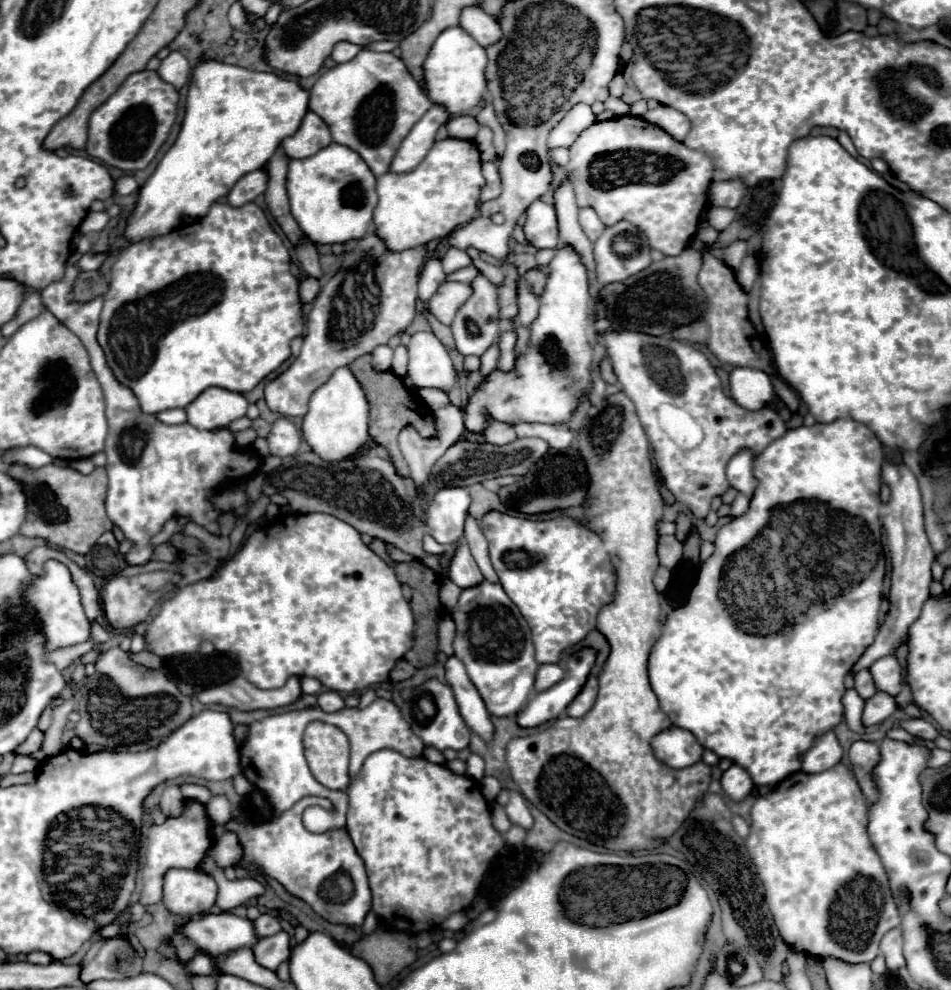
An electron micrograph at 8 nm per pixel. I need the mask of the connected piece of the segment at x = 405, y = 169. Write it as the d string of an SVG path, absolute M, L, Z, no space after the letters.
M433 104L429 112L411 128L407 138L401 142L393 162L391 162L391 172L393 174L409 174L419 166L419 162L427 156L431 146L435 144L435 132L441 124L449 120L449 114L443 106Z

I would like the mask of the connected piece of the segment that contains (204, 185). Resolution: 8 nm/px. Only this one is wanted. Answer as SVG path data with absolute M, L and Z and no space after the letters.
M201 60L193 68L193 78L189 82L181 132L175 144L157 164L155 172L139 188L135 208L125 222L125 238L131 244L145 242L147 238L157 238L159 234L169 234L175 230L183 216L203 218L213 202L225 198L235 182L247 172L261 168L273 156L281 140L299 128L305 112L309 110L307 102L309 92L305 92L297 82L283 80L269 72L253 72L247 68L223 64L217 60Z

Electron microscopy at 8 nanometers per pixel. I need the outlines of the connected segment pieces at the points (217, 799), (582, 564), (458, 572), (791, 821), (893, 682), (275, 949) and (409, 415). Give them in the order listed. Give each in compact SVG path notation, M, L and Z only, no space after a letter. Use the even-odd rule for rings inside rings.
M213 796L205 804L205 810L207 816L217 824L225 824L231 818L231 802L227 800L227 796Z
M489 510L481 520L481 530L489 542L489 558L505 594L515 602L515 606L519 606L523 618L527 618L527 624L531 626L537 662L559 662L561 654L567 648L579 644L587 638L591 630L595 630L599 610L613 602L617 572L609 550L593 530L569 516L529 520L523 516L511 516L507 512Z
M459 540L455 544L455 554L451 558L451 564L449 564L449 572L447 576L459 586L459 588L471 588L471 586L477 586L479 582L483 582L483 574L479 572L471 552L469 552L469 546L467 542Z
M837 764L831 770L819 772L819 774L805 774L805 772L795 772L791 776L787 776L783 782L777 784L777 788L765 796L765 798L757 798L753 810L751 810L751 834L747 836L747 852L757 868L757 874L765 886L765 898L769 904L769 910L775 918L775 924L779 928L779 934L783 936L783 940L795 948L795 950L803 950L811 956L817 958L841 958L847 962L871 962L877 954L879 954L879 942L883 938L883 934L895 926L899 926L901 918L899 918L899 910L895 906L895 900L891 898L891 888L887 886L887 870L883 870L881 858L879 854L875 854L875 846L871 846L871 838L867 838L867 802L865 796L851 772L851 768L847 768L845 764Z
M885 656L879 658L871 668L869 668L873 682L877 686L877 690L897 696L901 690L901 666L897 664L895 656Z
M277 932L273 936L259 938L251 950L261 966L267 966L267 970L277 970L277 966L289 958L289 934Z
M363 356L359 360L355 360L351 366L351 372L355 374L355 378L359 378L359 384L363 386L363 392L367 394L367 402L371 406L371 414L369 414L369 436L387 448L389 452L389 460L393 462L395 470L399 470L399 476L409 478L409 466L405 462L405 458L401 456L399 444L397 444L397 436L405 426L429 426L429 416L425 416L425 406L417 400L417 396L403 386L401 378L391 374L391 372L377 372L371 368L369 364L369 356ZM379 378L381 378L381 386L379 386ZM421 404L421 406L415 406Z

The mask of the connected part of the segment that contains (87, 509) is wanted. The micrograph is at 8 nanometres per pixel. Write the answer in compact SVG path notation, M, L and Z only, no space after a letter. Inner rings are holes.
M13 464L7 474L25 484L27 492L27 520L21 526L21 534L43 538L63 550L75 554L87 554L97 538L111 530L113 524L105 514L105 492L107 492L107 472L105 468L95 468L91 474L81 474L73 468L57 468L47 464L43 468L31 470L27 466ZM67 512L67 522L65 522Z

